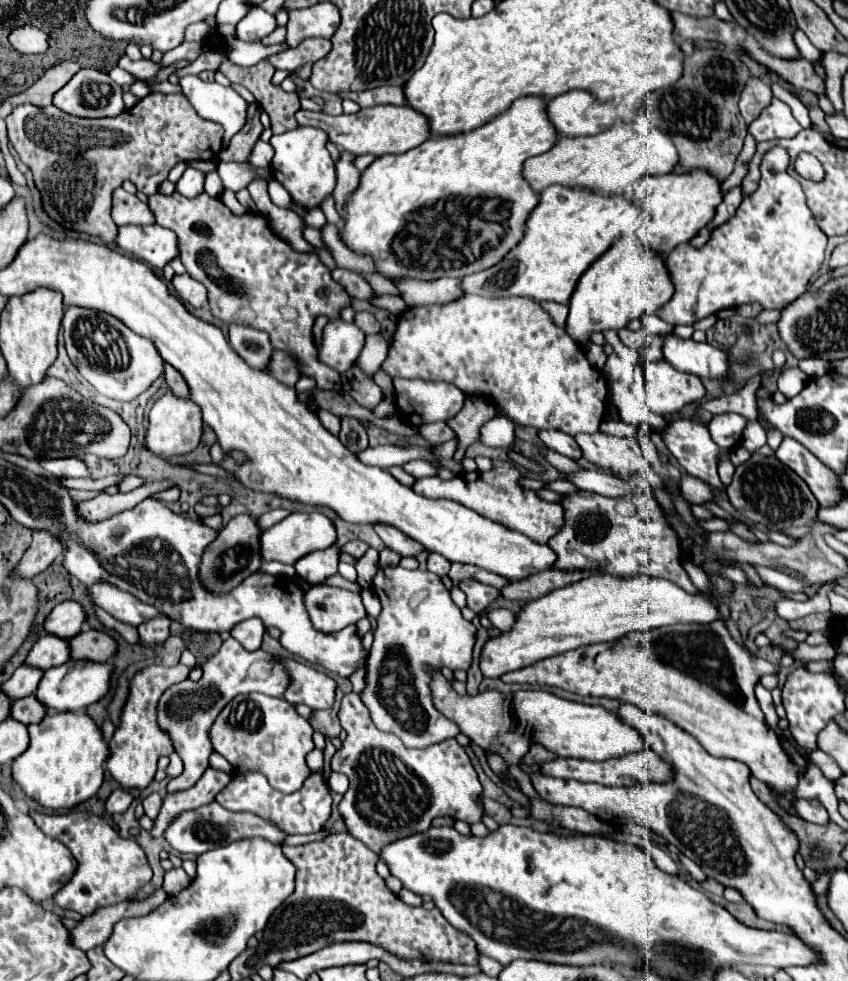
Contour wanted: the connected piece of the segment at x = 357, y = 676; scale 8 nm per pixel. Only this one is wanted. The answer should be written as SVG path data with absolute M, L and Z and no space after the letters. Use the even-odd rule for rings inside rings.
M360 665L358 667L358 669L355 671L351 676L350 676L350 681L352 683L353 686L353 692L357 693L357 694L361 694L361 692L363 691L364 687L365 687L365 681L364 681L364 677L365 677L365 673L366 670L364 665Z

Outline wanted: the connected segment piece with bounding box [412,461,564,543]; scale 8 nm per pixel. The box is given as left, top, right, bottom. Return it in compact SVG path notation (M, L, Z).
M494 461L494 471L486 471L486 473L476 471L476 473L466 475L466 479L462 475L456 475L450 481L444 481L440 477L424 477L424 479L418 479L412 489L418 495L428 497L428 499L452 499L452 501L480 513L486 519L492 519L496 523L502 523L504 527L524 533L526 537L530 537L536 543L546 543L550 537L554 537L558 533L558 527L564 519L562 505L542 501L534 491L522 489L518 485L520 477L522 475L514 465L504 463L504 461Z

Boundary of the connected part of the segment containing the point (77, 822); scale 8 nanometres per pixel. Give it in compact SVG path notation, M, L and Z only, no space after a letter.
M30 809L28 815L48 837L64 843L78 861L72 879L54 895L54 903L58 907L80 915L92 915L100 907L134 901L138 889L152 879L152 869L144 849L134 839L122 839L102 817L86 811L46 815L34 809Z

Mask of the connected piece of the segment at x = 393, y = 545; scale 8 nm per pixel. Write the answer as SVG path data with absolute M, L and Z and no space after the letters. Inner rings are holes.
M376 523L374 525L374 531L376 535L386 543L388 549L400 553L400 555L410 555L410 557L416 557L420 551L422 551L422 545L414 539L410 539L408 535L404 535L402 531L398 531L396 527L390 527L390 525L384 525L384 523Z

